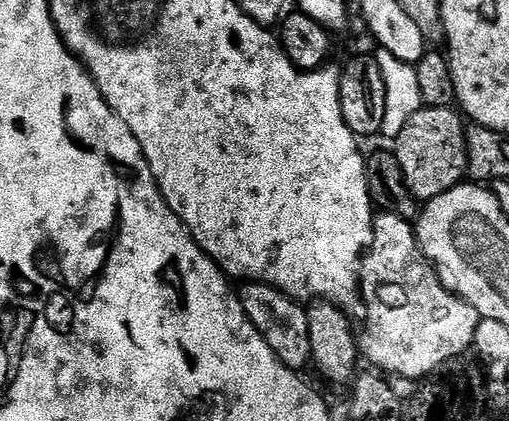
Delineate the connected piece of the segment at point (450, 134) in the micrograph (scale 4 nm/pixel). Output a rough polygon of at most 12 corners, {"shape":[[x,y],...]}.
{"shape":[[423,106],[393,139],[419,203],[463,185],[466,127]]}

